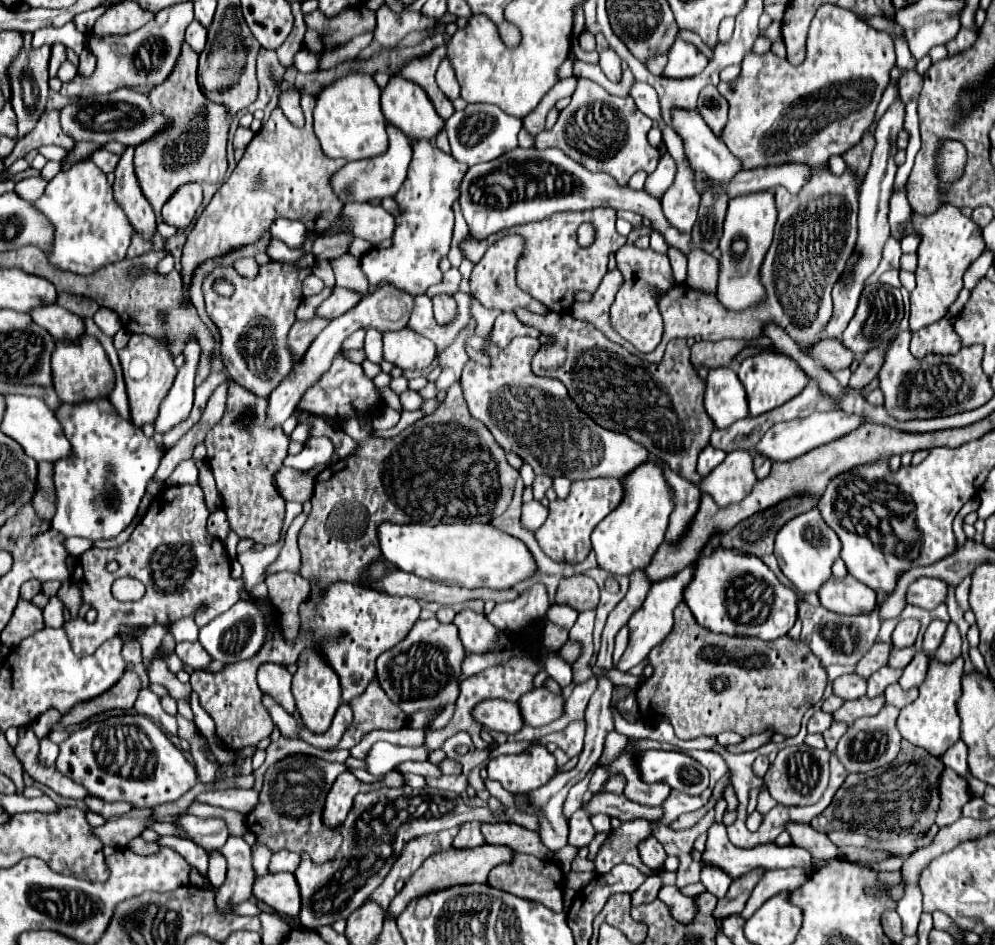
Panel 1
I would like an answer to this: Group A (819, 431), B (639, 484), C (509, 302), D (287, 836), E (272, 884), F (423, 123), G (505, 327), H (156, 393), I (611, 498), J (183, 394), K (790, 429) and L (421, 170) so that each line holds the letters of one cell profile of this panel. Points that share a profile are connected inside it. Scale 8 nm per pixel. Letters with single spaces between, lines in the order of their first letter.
A K
B
C
D
E
F
G
H
I
J
L

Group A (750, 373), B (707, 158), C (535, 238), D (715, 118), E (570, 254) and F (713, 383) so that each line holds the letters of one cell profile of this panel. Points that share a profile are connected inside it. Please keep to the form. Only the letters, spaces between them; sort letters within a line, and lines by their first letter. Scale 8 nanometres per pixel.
A
B
C E
D
F

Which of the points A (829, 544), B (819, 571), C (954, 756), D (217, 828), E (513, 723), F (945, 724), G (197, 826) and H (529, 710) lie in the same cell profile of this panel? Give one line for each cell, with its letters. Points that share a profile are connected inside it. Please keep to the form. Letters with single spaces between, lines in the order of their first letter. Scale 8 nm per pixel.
A B
C
D G
E
F
H

